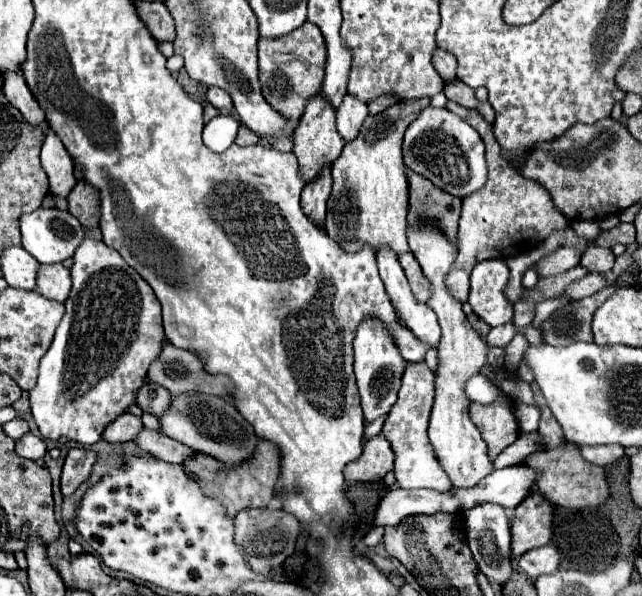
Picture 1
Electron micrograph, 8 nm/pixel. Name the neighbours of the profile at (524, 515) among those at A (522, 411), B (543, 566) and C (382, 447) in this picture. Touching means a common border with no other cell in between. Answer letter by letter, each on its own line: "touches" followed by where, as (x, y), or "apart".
A: apart
B: touches (529, 549)
C: apart

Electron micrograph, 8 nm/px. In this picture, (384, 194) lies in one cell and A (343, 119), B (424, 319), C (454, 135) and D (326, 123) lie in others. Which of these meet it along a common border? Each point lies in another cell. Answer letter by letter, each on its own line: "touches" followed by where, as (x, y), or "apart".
A: touches (359, 132)
B: touches (390, 249)
C: touches (404, 134)
D: touches (339, 155)

